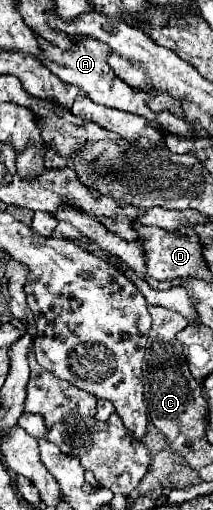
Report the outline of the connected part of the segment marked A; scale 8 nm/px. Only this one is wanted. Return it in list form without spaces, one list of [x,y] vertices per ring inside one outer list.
[[[43,37],[37,39],[39,49],[41,49],[41,51],[37,53],[39,61],[41,61],[49,71],[53,71],[61,81],[67,81],[67,83],[71,83],[71,85],[77,85],[77,87],[79,87],[91,101],[95,101],[95,103],[101,103],[101,105],[107,105],[107,107],[113,107],[113,109],[121,109],[121,111],[127,111],[127,113],[141,115],[141,117],[145,117],[151,125],[155,125],[155,127],[161,127],[161,125],[163,125],[163,129],[167,127],[167,131],[171,131],[171,133],[193,135],[193,133],[191,133],[191,127],[189,127],[185,121],[179,121],[179,119],[171,117],[171,113],[153,113],[153,111],[149,109],[149,105],[147,105],[147,93],[135,91],[133,87],[129,87],[125,81],[121,81],[121,79],[113,73],[113,69],[107,65],[109,49],[107,49],[103,43],[99,43],[99,41],[91,39],[91,37],[71,37],[71,41],[73,41],[73,47],[71,47],[69,51],[63,51],[63,49],[55,47],[53,43],[45,41]]]

